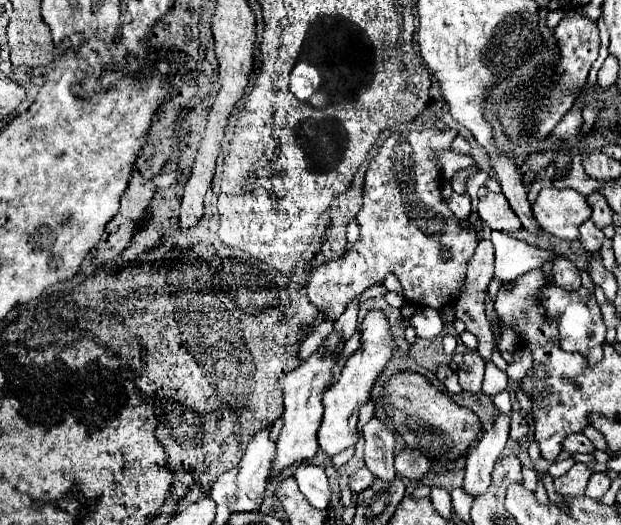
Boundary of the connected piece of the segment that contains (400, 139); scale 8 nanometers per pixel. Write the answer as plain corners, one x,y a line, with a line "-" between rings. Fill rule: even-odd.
437,129
411,131
407,135
395,131
381,143
365,173
363,207
357,213
357,221
361,227
361,237
357,245
353,245
351,251
347,251
333,263
323,263
307,283
307,297
313,305
325,311
329,319
339,319
339,315
355,297
359,297
373,283
381,283
387,273
393,273
399,279
405,299
419,307
441,309
455,305
455,301
461,297
461,289
465,287
467,277
467,265
477,249
477,231
473,227
461,227
459,219
449,211
447,203
441,197
441,175
433,161
433,157
445,151
455,137
455,129
449,129
445,133
-
443,247
447,247
447,251
451,253
449,259
443,259

